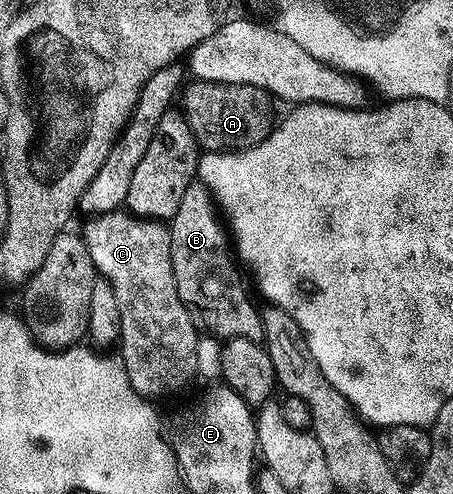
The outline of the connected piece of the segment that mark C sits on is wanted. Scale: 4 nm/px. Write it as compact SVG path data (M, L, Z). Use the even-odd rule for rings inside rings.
M124 211L105 213L87 222L84 240L88 255L92 255L92 263L99 274L112 283L112 291L116 291L116 303L120 306L120 356L128 371L128 383L132 383L134 390L147 399L162 397L165 393L184 388L196 377L196 343L200 333L176 291L169 230L163 224L148 219L139 223Z

